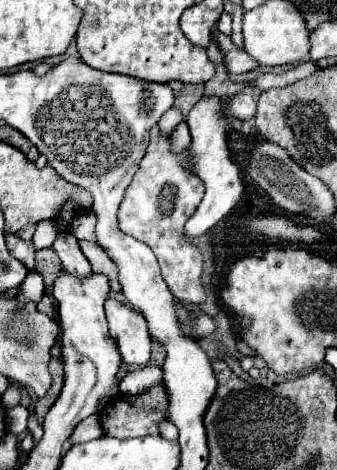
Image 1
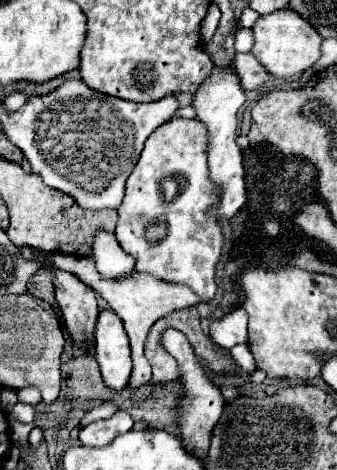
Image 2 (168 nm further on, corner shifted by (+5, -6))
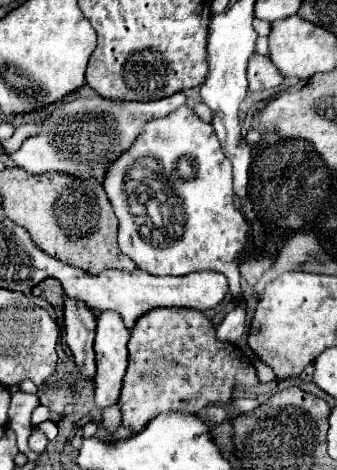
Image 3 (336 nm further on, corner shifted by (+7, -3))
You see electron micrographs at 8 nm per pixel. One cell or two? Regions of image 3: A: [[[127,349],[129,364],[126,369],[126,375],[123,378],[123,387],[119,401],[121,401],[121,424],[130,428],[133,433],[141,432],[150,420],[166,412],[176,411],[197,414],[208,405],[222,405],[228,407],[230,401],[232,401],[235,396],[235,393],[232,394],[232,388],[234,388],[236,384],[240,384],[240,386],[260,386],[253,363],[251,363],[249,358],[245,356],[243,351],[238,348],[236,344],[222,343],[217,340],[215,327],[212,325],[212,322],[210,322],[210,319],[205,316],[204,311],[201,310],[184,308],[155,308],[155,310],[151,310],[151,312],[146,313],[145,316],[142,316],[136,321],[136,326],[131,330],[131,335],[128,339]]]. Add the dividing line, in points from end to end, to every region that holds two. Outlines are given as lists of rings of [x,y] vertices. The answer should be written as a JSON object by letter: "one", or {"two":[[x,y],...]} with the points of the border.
{"A":"one"}

